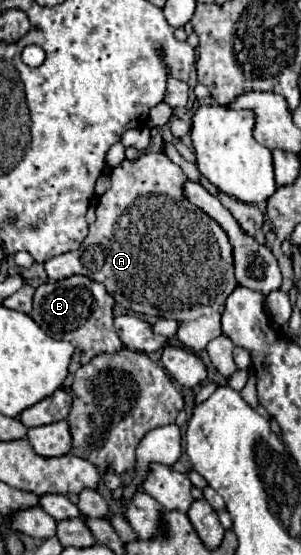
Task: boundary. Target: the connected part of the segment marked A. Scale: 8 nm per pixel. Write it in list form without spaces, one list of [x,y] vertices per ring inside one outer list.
[[[142,152],[136,160],[124,160],[110,172],[110,188],[98,198],[96,222],[90,224],[90,232],[82,246],[74,252],[50,258],[44,262],[50,282],[82,274],[106,286],[114,300],[142,316],[160,316],[180,320],[178,342],[200,352],[210,340],[222,334],[220,316],[226,298],[238,286],[234,278],[232,246],[224,230],[202,210],[192,206],[182,186],[188,182],[186,174],[164,152]]]

